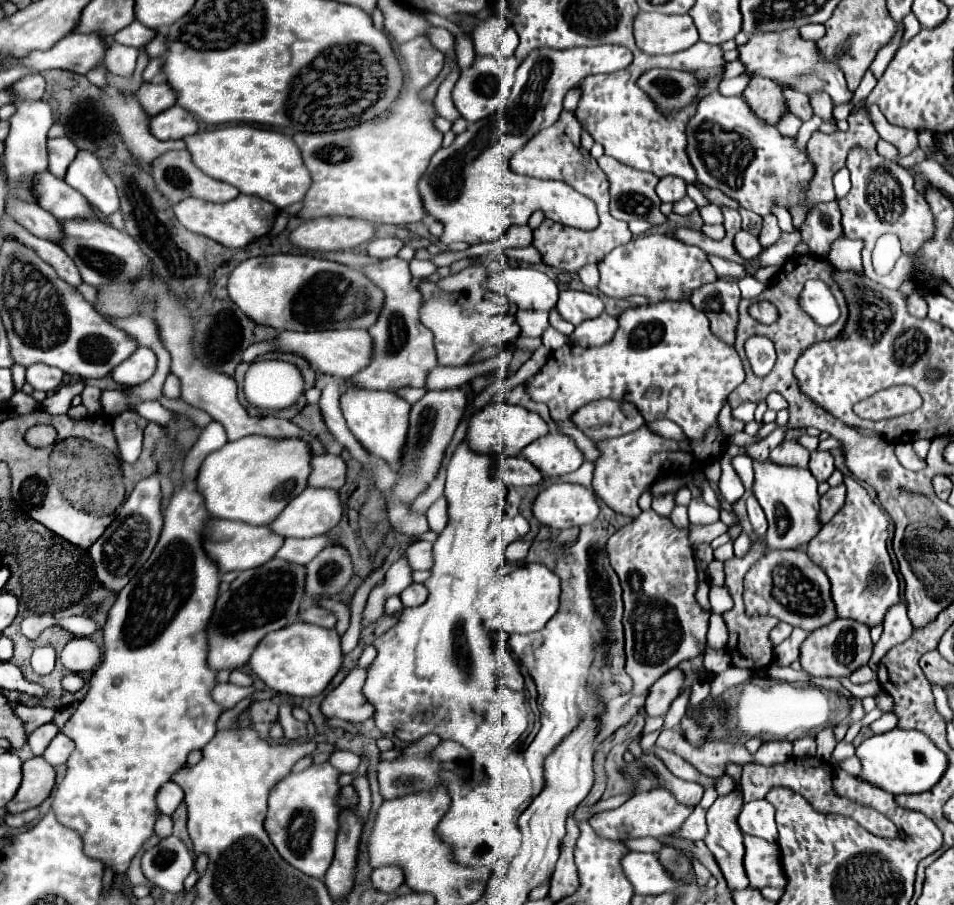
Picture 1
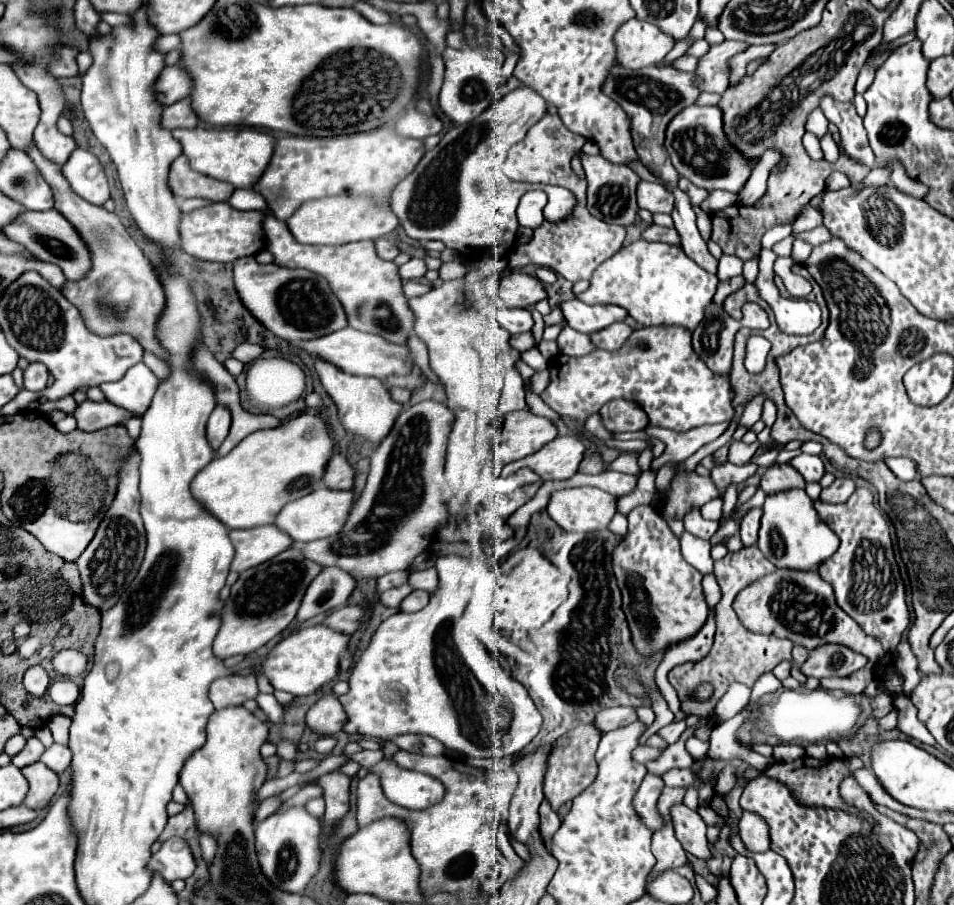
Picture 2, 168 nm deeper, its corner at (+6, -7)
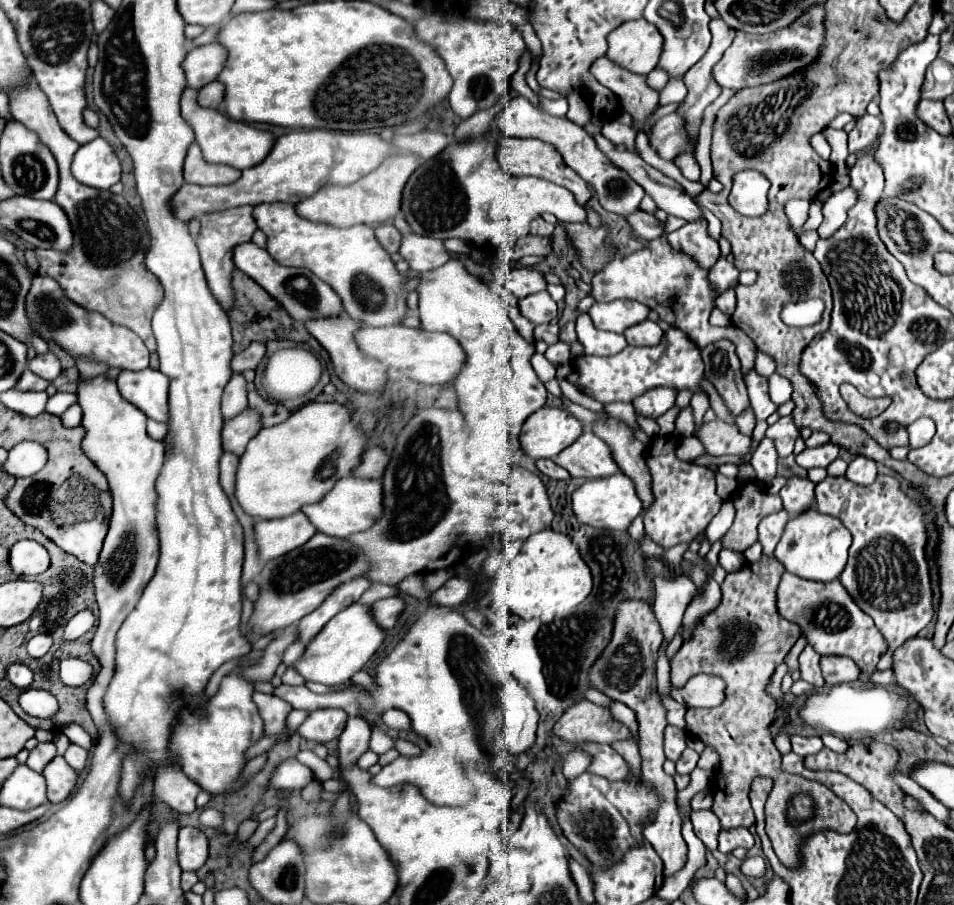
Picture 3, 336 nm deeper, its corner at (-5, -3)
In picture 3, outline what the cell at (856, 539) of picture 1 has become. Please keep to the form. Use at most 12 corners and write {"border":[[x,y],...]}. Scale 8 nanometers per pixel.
{"border":[[894,477],[816,485],[840,581],[896,651],[934,617],[926,504]]}

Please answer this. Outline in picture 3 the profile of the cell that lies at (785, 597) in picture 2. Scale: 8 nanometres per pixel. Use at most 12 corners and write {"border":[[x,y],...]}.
{"border":[[784,573],[776,607],[866,675],[888,643],[838,579]]}

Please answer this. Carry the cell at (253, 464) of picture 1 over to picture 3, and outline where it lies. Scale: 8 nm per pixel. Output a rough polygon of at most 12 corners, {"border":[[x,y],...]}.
{"border":[[306,403],[240,455],[234,497],[288,517],[350,475],[366,437]]}

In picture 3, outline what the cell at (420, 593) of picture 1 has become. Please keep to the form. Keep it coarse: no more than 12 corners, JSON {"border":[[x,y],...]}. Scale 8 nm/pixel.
{"border":[[452,577],[432,593],[434,605],[462,605],[472,583]]}

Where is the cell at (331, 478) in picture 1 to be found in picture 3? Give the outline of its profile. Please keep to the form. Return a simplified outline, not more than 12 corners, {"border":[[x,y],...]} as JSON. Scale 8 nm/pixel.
{"border":[[368,447],[352,475],[380,479],[390,453],[382,447]]}

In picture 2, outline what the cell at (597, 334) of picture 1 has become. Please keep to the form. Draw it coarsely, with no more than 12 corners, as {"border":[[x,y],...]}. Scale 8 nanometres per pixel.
{"border":[[627,323],[593,333],[599,349],[617,351],[633,333]]}

